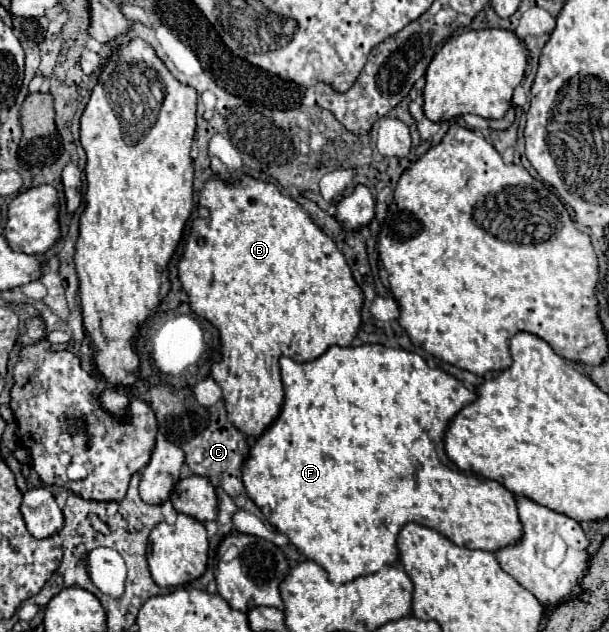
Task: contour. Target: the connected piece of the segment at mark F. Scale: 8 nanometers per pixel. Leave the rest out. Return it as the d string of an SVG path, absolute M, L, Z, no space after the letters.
M333 345L329 347L321 357L307 361L307 363L295 363L293 359L283 357L281 359L281 377L283 377L283 387L285 387L285 403L281 409L279 419L257 439L255 447L251 447L249 457L243 465L243 483L247 489L247 495L257 503L257 507L263 511L267 521L277 527L279 533L287 535L289 541L311 561L321 565L329 573L329 581L335 585L349 583L357 577L377 573L383 567L395 565L399 561L399 551L397 551L397 533L407 525L407 523L419 523L425 527L435 529L437 533L445 535L459 547L467 549L481 549L481 551L499 551L503 545L515 545L519 537L523 535L523 525L519 525L519 513L515 505L515 495L505 489L497 481L489 479L477 479L473 475L465 475L459 471L451 459L445 453L445 431L451 423L451 419L475 401L475 393L459 381L453 375L445 373L443 369L435 367L431 369L417 353L405 351L405 349L389 349L383 345L361 345L361 347L339 347Z

